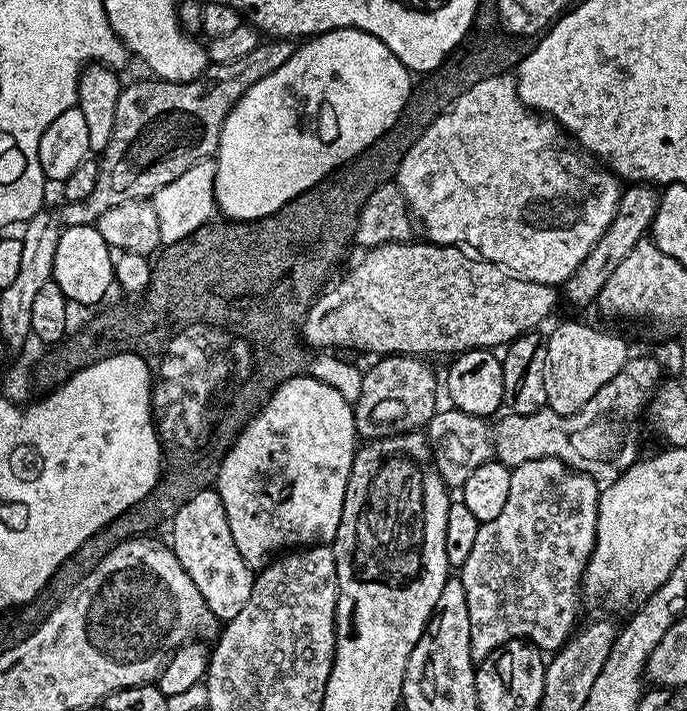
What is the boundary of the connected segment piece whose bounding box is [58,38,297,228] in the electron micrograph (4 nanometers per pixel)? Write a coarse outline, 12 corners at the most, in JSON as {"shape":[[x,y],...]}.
{"shape":[[268,38],[190,82],[120,89],[94,194],[64,228],[148,200],[220,144],[228,112],[286,66]]}

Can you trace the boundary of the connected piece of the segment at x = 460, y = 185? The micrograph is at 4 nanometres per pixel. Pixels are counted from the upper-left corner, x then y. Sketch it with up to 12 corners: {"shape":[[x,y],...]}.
{"shape":[[508,74],[394,183],[427,243],[563,286],[622,181]]}

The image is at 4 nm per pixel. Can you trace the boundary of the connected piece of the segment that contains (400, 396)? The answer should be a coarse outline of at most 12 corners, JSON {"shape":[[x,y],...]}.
{"shape":[[419,356],[377,359],[354,402],[356,435],[423,429],[438,411]]}

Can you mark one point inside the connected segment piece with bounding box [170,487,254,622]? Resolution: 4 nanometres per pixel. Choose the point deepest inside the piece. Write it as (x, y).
(201, 540)

